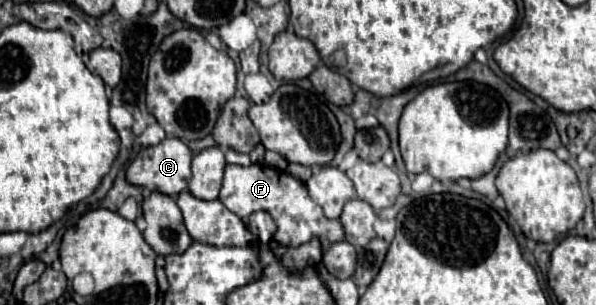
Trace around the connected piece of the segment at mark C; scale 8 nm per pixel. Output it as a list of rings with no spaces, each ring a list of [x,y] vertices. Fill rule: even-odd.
[[[174,136],[164,138],[158,146],[148,146],[138,152],[138,156],[132,160],[132,164],[126,170],[126,182],[134,186],[142,186],[152,192],[178,196],[182,190],[186,190],[186,184],[190,180],[190,160],[192,154],[180,138]]]

